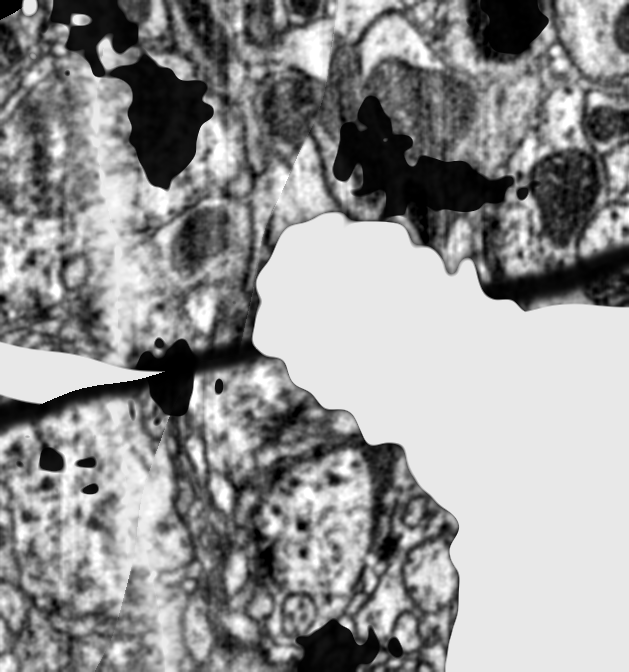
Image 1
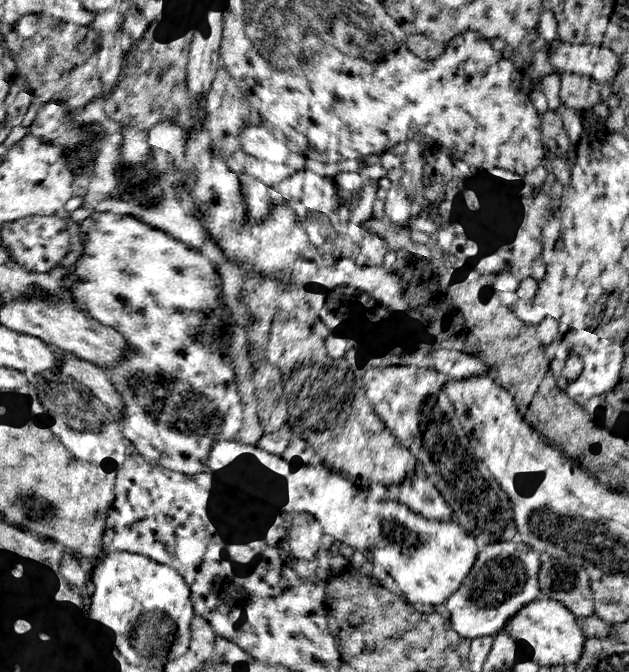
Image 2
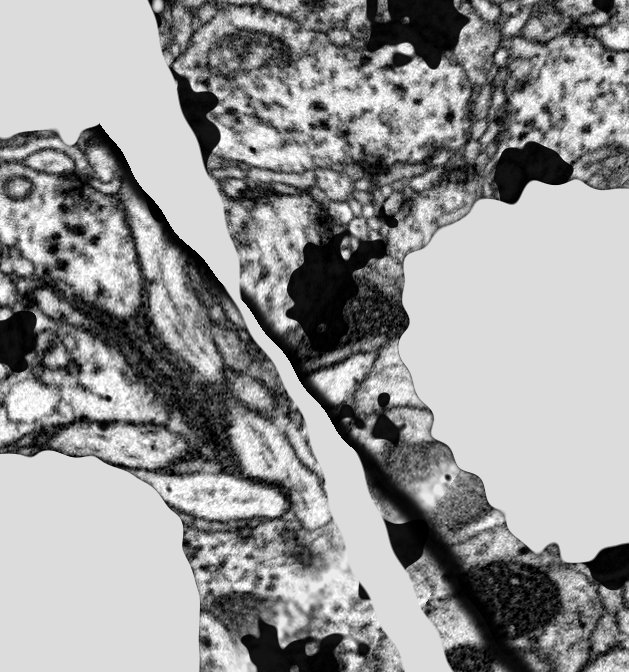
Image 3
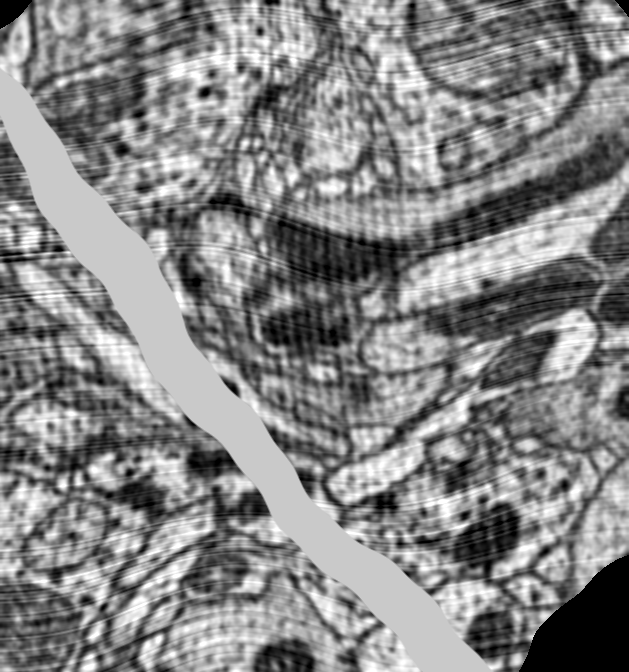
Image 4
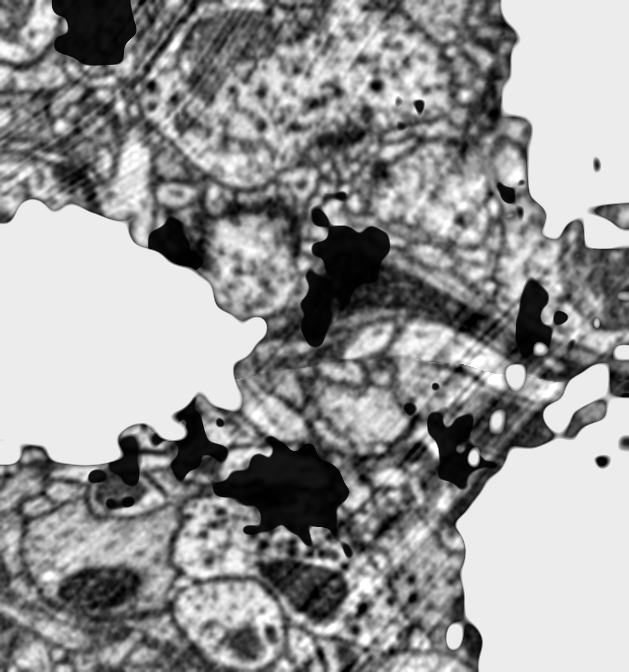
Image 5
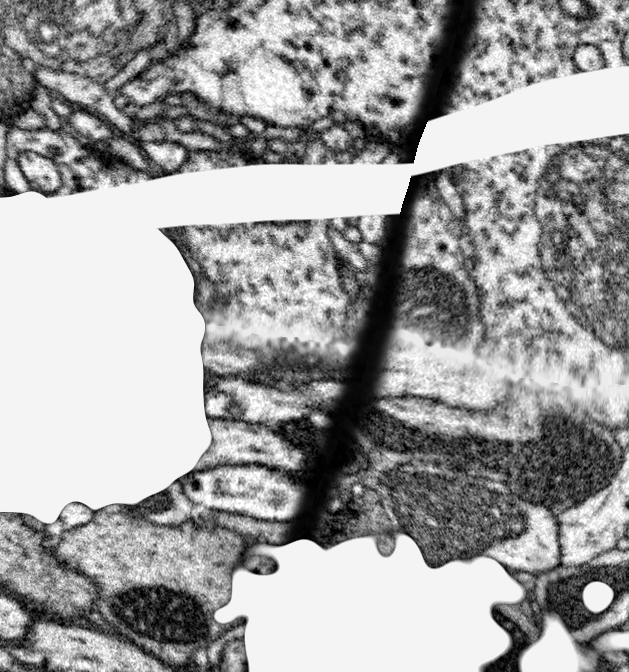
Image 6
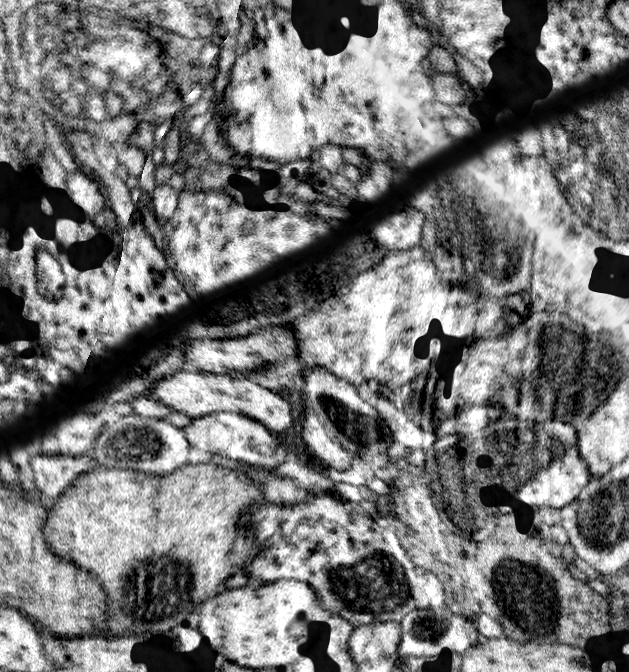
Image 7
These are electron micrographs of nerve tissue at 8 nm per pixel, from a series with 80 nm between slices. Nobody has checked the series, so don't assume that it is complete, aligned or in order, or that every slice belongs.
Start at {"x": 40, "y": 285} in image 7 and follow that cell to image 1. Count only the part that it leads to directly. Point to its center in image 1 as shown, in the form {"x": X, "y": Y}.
{"x": 299, "y": 611}

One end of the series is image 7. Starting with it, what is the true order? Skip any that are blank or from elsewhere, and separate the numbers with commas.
7, 6, 1, 3, 5, 4, 2

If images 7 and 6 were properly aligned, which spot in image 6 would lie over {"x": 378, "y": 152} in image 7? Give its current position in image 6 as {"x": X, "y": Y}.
{"x": 384, "y": 132}

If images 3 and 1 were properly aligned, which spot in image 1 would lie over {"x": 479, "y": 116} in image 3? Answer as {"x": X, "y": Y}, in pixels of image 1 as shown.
{"x": 36, "y": 338}

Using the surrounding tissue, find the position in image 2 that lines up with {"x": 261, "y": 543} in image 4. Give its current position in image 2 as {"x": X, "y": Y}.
{"x": 135, "y": 431}

